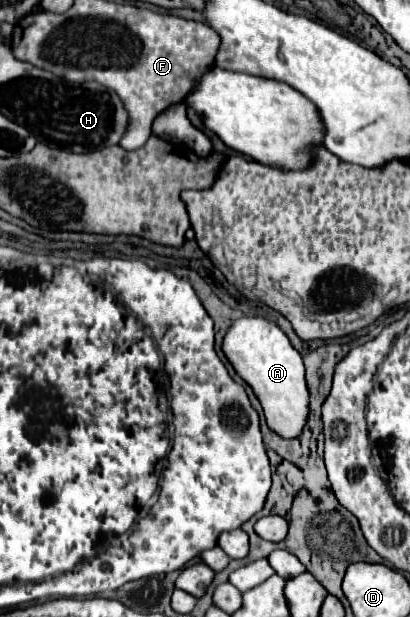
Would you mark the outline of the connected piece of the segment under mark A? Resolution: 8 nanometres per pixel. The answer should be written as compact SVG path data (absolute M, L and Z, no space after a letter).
M248 316L230 326L230 332L224 336L222 350L236 374L250 384L260 400L268 428L286 440L298 438L310 414L310 392L304 378L302 356L292 348L286 334L274 322Z

